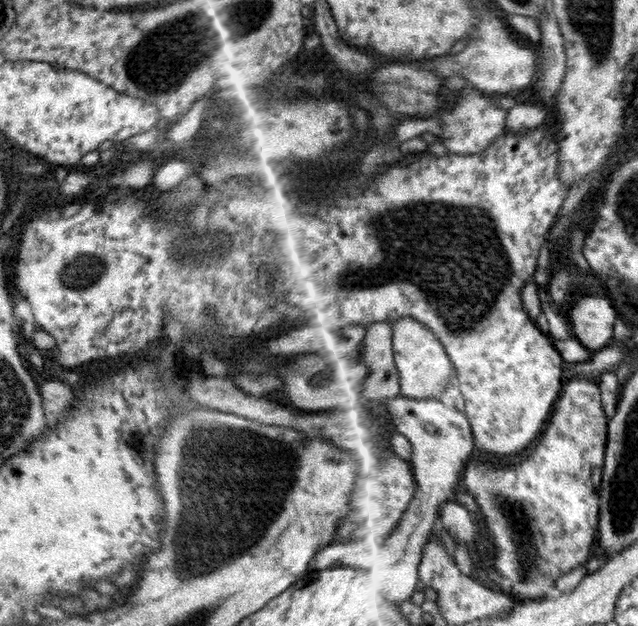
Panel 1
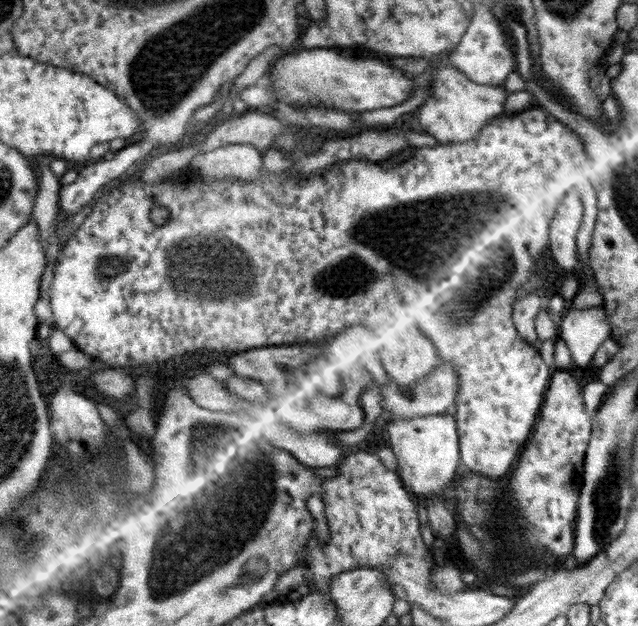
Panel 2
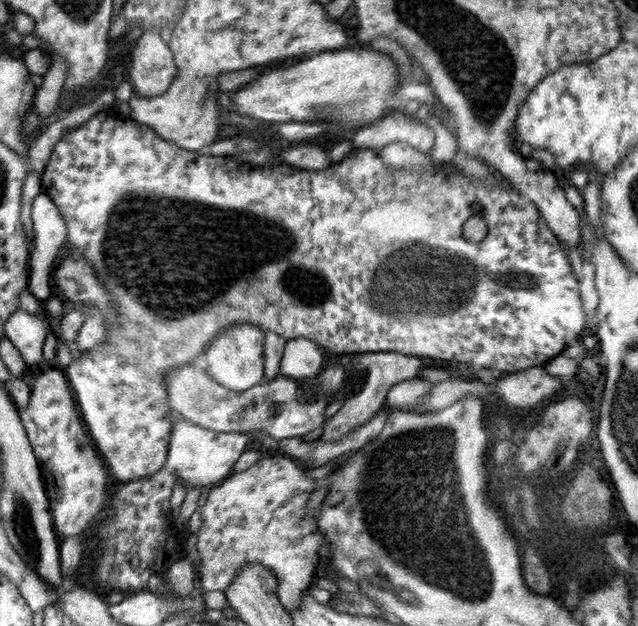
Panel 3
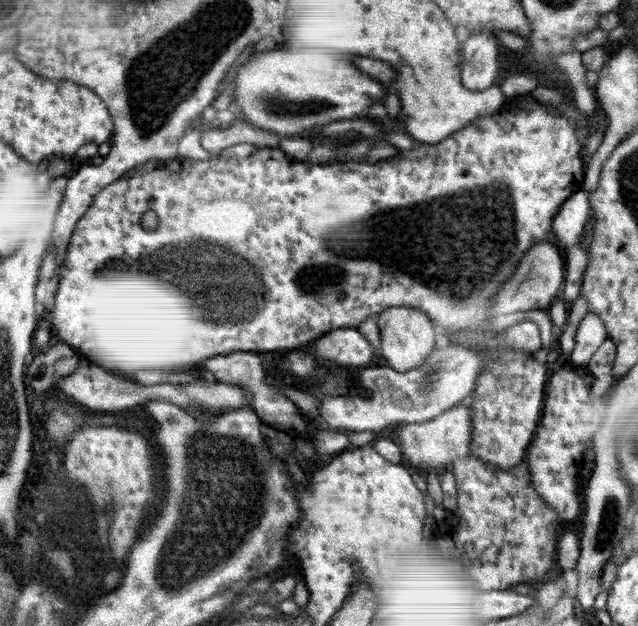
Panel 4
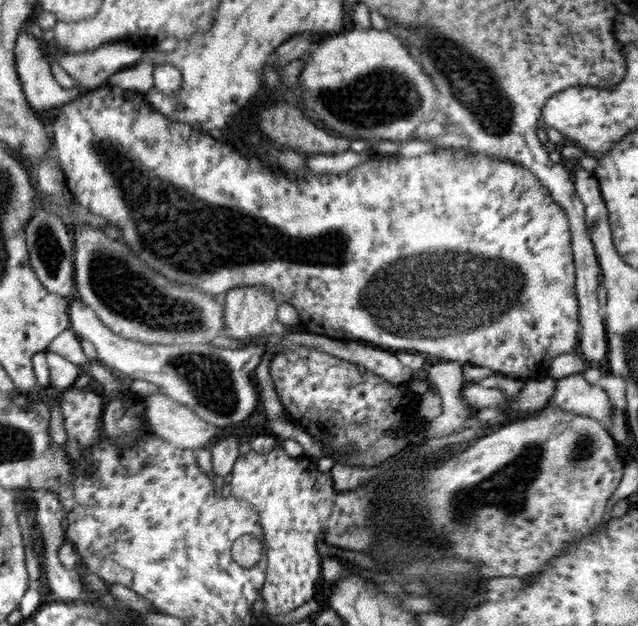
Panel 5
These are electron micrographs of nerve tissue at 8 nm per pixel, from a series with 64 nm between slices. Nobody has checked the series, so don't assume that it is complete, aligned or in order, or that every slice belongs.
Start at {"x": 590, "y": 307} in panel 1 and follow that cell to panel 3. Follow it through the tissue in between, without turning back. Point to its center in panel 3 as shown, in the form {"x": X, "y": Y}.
{"x": 25, "y": 332}

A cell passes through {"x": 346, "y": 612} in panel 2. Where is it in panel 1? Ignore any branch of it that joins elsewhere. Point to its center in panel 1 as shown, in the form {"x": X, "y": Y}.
{"x": 442, "y": 441}

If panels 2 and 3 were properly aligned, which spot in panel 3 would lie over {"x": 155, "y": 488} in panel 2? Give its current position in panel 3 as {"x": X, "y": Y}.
{"x": 495, "y": 492}

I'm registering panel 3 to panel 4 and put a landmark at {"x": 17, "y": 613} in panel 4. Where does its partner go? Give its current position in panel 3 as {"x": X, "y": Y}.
{"x": 636, "y": 613}

